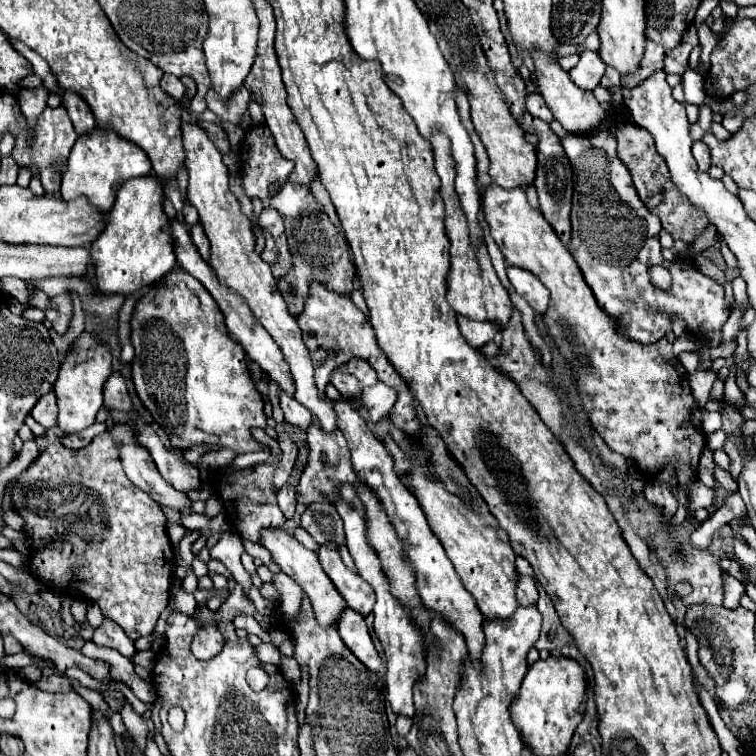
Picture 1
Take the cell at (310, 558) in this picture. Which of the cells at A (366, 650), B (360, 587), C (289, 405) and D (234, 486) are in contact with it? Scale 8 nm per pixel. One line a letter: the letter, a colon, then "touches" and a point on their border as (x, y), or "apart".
A: touches (339, 614)
B: touches (331, 580)
C: apart
D: touches (266, 527)

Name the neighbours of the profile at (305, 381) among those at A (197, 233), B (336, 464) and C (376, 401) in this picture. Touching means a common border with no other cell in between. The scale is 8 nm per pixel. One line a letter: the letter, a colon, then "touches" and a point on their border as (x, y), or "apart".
A: touches (207, 239)
B: touches (322, 431)
C: apart

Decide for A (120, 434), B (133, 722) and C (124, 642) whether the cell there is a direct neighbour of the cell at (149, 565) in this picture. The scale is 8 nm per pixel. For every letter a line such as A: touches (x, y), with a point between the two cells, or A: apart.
A: touches (126, 473)
B: apart
C: touches (120, 627)

